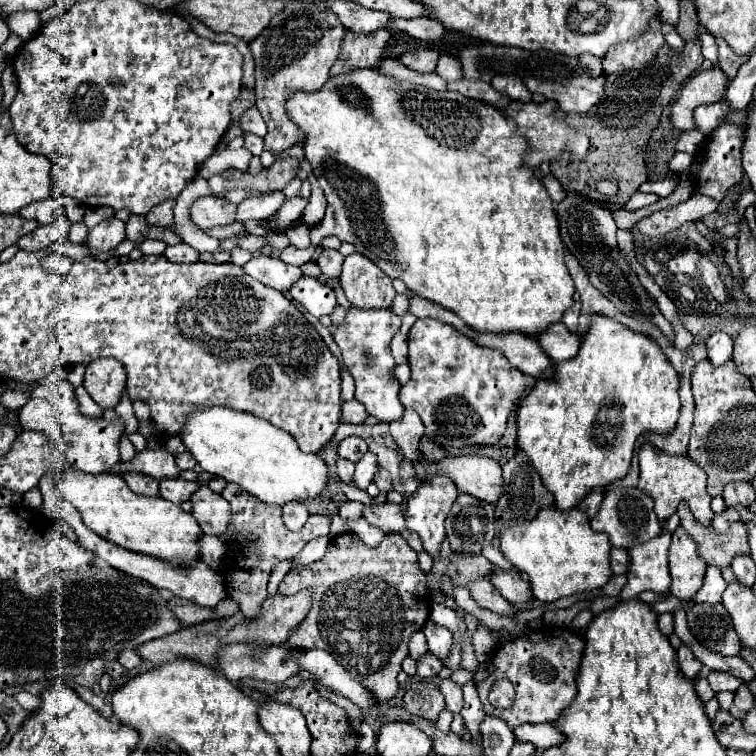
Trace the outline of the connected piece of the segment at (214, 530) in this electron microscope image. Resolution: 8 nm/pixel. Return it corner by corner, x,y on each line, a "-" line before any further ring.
201,486
193,498
193,516
197,524
203,528
203,534
223,536
231,524
231,508
227,500
221,498
221,494
215,494
207,486

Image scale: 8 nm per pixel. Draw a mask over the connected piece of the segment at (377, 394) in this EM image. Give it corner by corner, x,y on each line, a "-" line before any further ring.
351,308
351,310
347,310
345,324
341,324
333,334
337,346
341,348
343,362
347,366
347,370
351,372
351,376
355,378
355,400
365,406
369,416
375,416
379,422
385,422
385,424
401,420
403,410
405,410
399,402
399,388
401,386
393,374
395,360
391,356
391,338
399,330
399,326
401,326
401,318
397,314
393,314
391,310
357,310
357,308

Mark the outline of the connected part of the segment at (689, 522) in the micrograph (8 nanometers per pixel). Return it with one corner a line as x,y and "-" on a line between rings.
681,504
677,514
681,518
681,526
685,528
685,532
695,540
697,552
705,564
725,568
725,566
731,566
731,560
737,554
749,554
745,524
735,522
727,532
727,536
719,536
715,534
713,528
703,528
703,524
695,520
687,504

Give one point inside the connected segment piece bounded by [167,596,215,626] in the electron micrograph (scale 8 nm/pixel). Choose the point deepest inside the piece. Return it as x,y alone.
187,613

